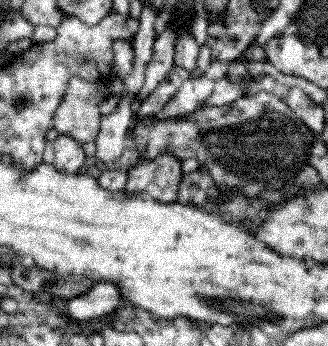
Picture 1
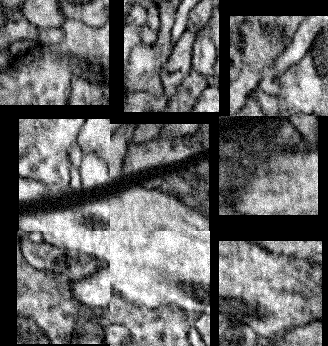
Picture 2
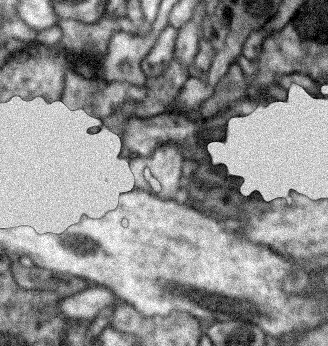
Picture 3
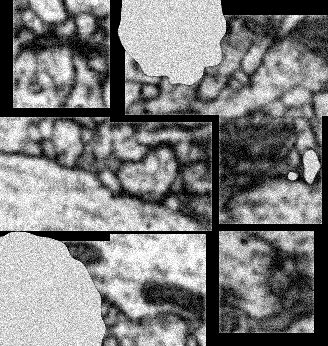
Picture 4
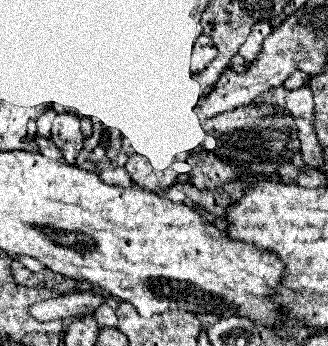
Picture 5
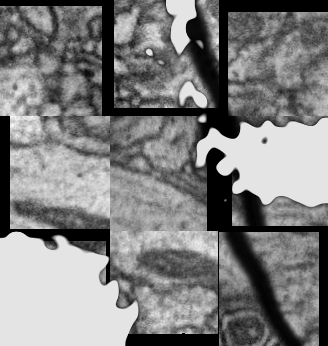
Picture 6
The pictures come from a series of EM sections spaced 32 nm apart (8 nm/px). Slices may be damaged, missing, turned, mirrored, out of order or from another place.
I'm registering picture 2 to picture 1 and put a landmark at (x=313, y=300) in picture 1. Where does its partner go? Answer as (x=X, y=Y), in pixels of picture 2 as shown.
(x=303, y=297)

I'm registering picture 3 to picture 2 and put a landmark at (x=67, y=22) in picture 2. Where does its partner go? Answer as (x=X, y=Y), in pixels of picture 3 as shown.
(x=63, y=21)

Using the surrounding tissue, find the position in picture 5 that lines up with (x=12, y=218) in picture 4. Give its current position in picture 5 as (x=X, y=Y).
(x=12, y=217)

